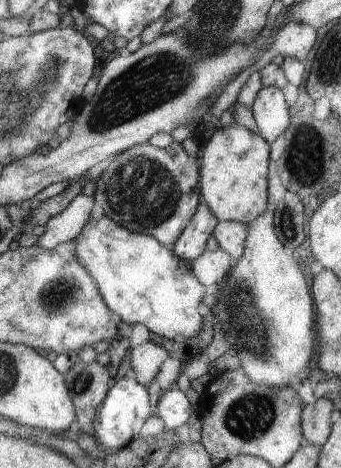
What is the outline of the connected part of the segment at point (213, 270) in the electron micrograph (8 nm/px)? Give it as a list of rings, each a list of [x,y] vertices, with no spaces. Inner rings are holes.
[[[218,248],[216,252],[208,250],[196,262],[192,262],[192,270],[200,278],[200,282],[204,282],[204,286],[212,286],[222,282],[224,276],[232,274],[232,268],[234,268],[232,260],[234,260],[232,254],[228,254],[222,248]]]

